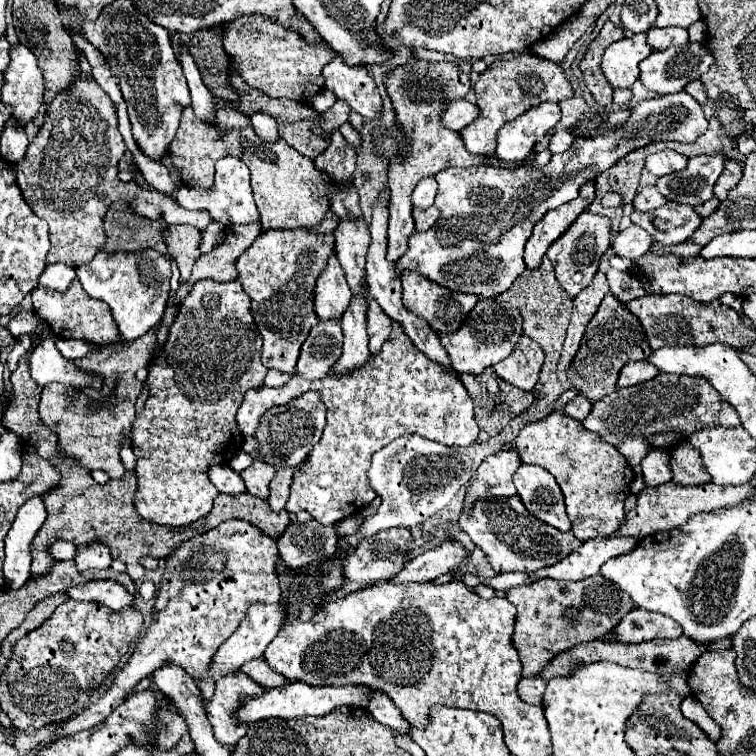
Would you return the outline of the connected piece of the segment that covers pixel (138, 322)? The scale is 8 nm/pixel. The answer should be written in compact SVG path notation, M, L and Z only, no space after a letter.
M151 248L137 250L135 256L121 256L121 254L99 254L99 256L105 256L105 258L93 258L87 266L77 268L75 270L77 278L83 286L83 290L89 292L89 296L99 298L109 304L113 320L119 328L119 342L121 344L135 342L137 338L145 336L151 328L155 328L163 316L163 310L167 306L167 298L169 298L169 278L171 278L169 260Z

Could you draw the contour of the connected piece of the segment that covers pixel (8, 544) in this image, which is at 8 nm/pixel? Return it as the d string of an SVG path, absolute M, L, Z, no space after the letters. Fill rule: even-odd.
M41 496L29 498L19 508L16 518L5 536L3 578L11 590L19 590L29 580L31 542L47 517Z

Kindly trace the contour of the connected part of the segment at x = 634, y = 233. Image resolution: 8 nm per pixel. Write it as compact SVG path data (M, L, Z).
M629 226L611 238L613 254L627 260L637 260L639 256L643 256L651 248L651 244L653 244L651 236L643 232L639 226Z

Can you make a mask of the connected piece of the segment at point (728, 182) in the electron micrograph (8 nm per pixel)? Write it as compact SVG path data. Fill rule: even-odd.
M727 160L723 174L719 176L719 180L715 184L715 198L717 200L725 200L727 198L727 192L739 184L741 176L743 176L741 164L735 162L735 160Z

